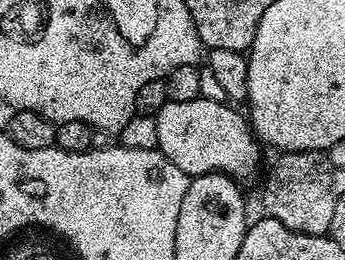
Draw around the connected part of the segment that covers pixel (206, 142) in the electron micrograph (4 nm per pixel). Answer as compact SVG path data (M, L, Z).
M201 95L193 100L166 101L154 118L157 127L157 149L175 167L189 177L224 172L240 184L253 180L261 159L260 142L254 136L248 118L228 102Z

